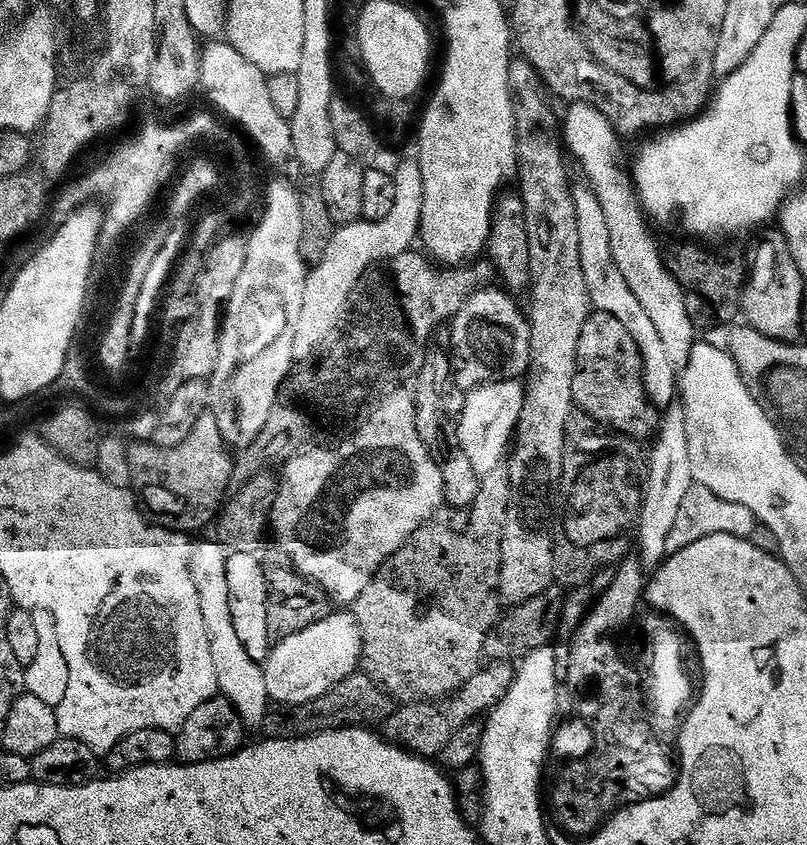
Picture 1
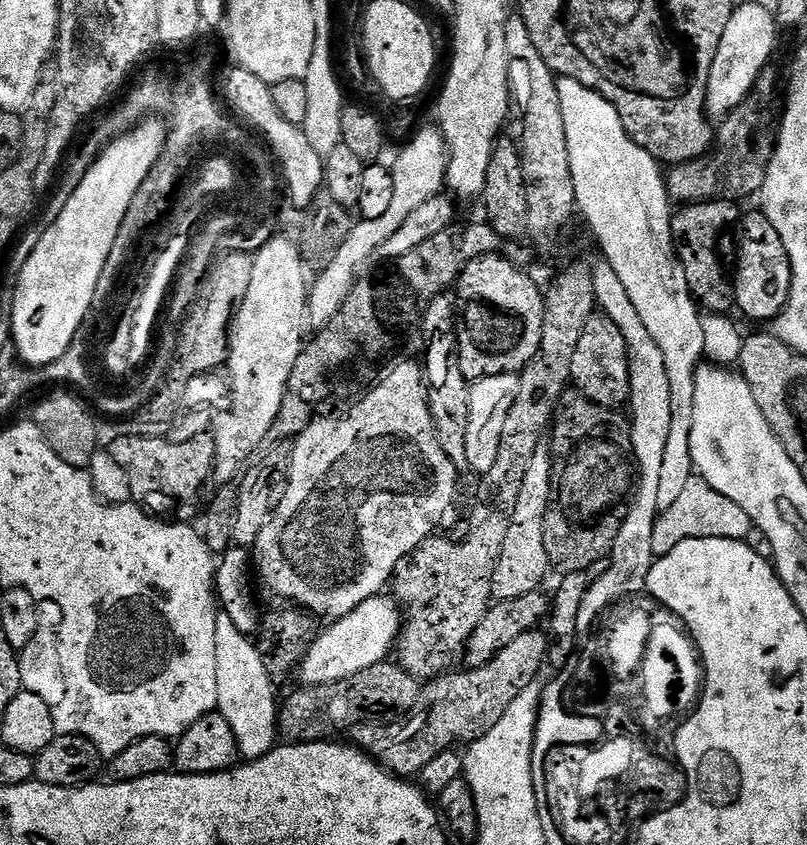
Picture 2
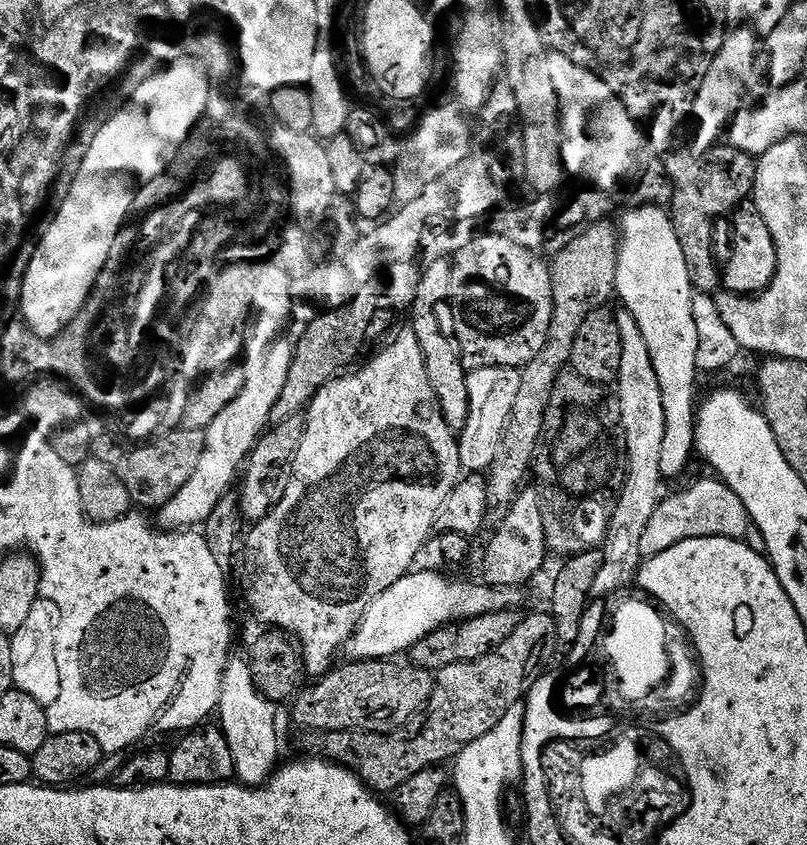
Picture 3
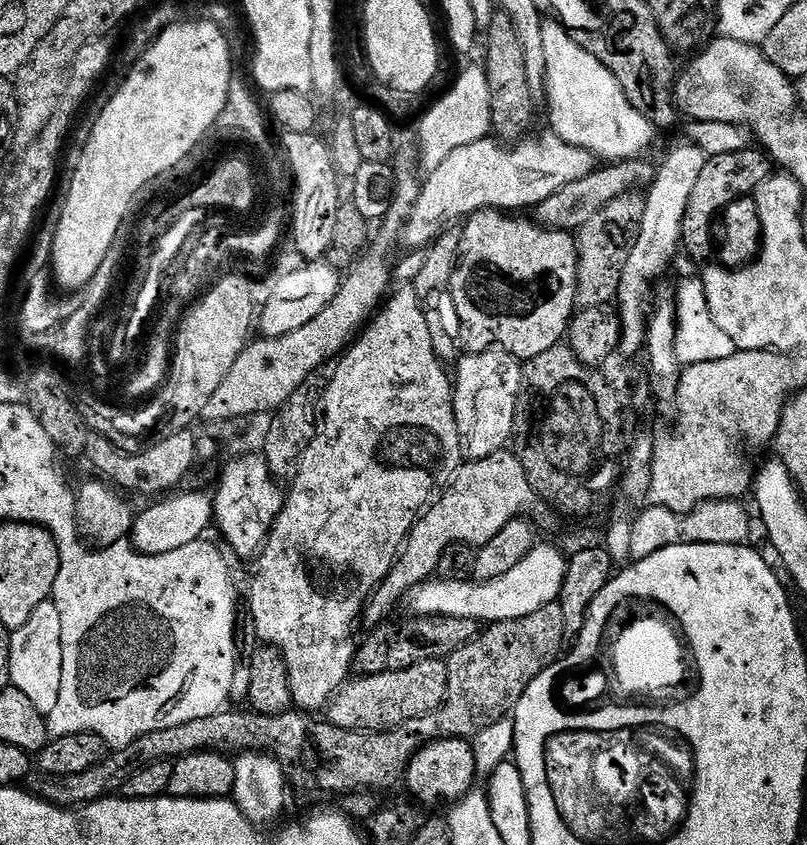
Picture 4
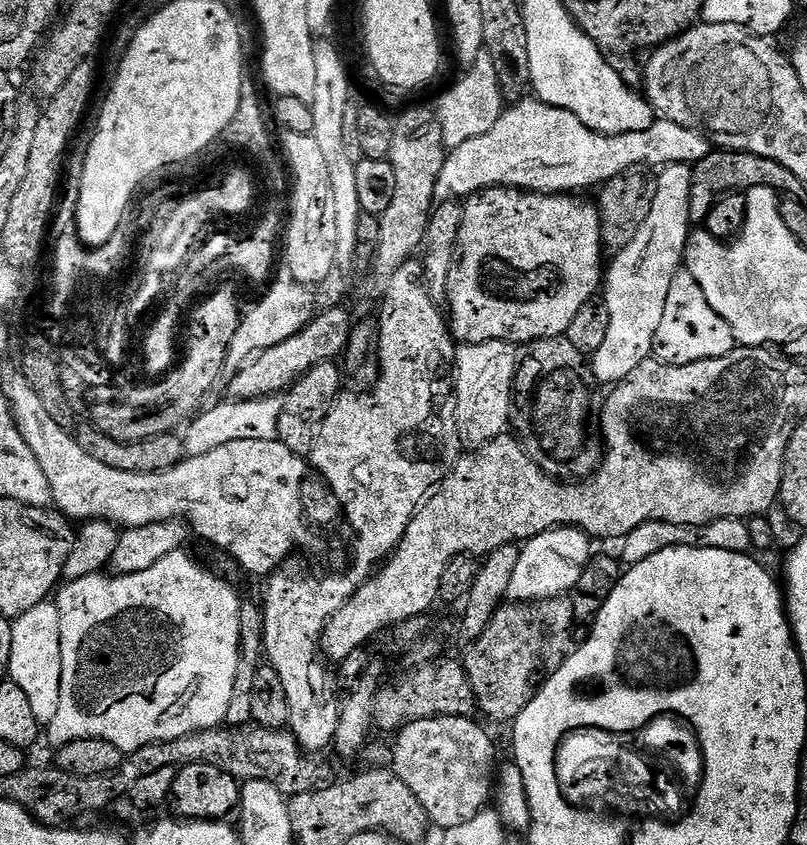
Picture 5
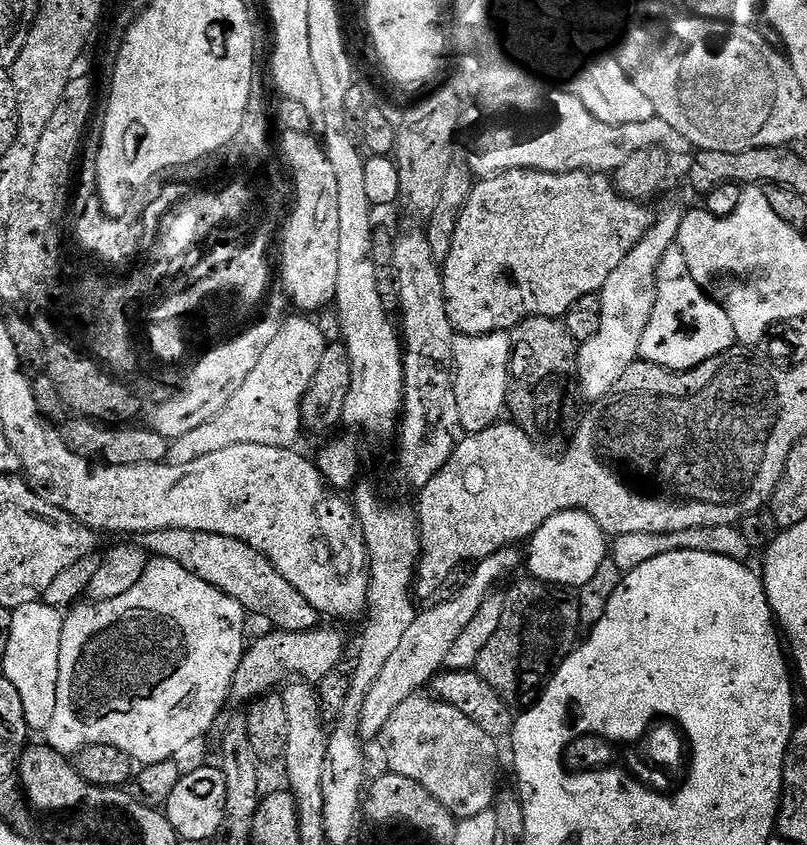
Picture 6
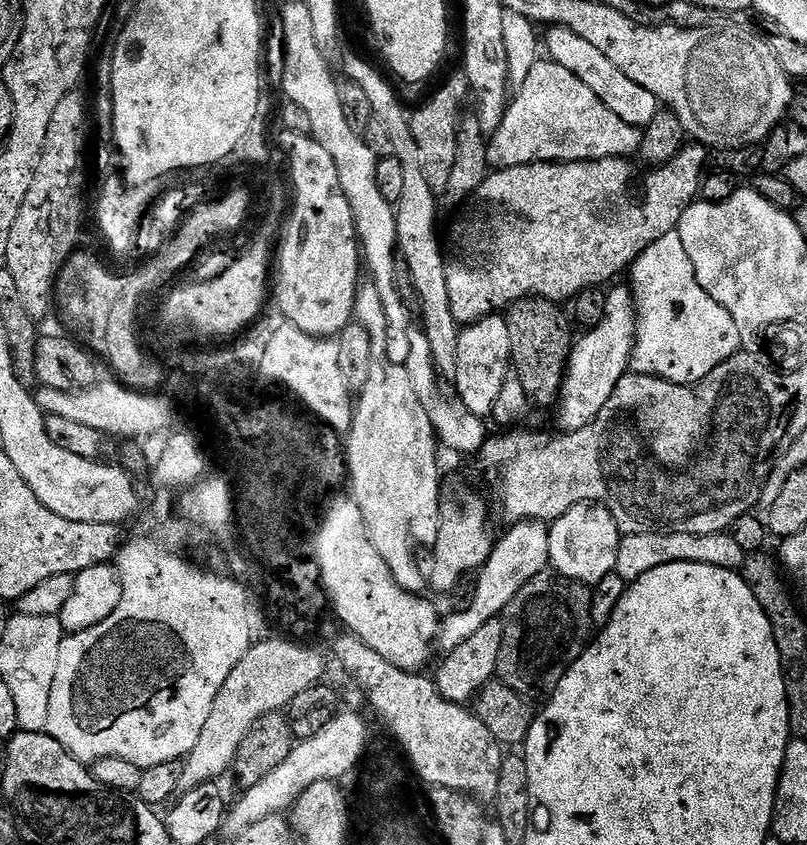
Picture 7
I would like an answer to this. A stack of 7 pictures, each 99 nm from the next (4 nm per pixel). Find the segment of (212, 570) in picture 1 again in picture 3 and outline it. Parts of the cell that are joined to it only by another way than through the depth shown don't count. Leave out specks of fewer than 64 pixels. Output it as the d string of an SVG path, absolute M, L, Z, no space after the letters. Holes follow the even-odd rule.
M229 659L222 678L218 724L226 734L226 742L230 742L230 754L234 754L235 779L247 787L259 788L281 763L280 736L276 733L277 709L258 690L247 659L236 659Z

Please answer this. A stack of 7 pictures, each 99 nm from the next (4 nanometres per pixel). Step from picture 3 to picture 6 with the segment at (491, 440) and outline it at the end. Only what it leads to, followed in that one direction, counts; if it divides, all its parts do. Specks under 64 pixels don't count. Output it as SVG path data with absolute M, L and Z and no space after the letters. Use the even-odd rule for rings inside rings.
M491 332L485 336L457 335L452 342L452 363L460 428L468 434L486 430L506 412L508 368L513 364L511 335L508 332Z

